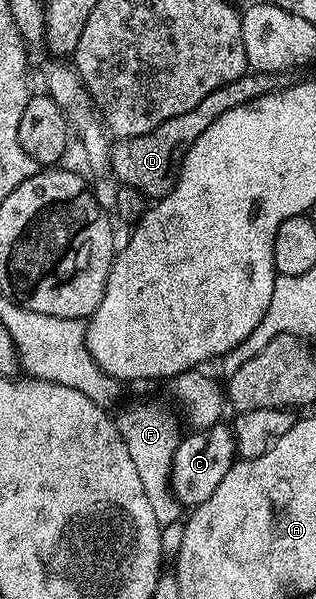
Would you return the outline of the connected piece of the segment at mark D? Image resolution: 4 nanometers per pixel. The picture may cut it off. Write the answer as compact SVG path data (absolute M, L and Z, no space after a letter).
M248 70L236 82L228 82L228 86L220 86L220 90L212 90L204 102L192 106L192 110L184 110L184 114L176 114L176 118L168 118L154 132L140 134L131 140L118 140L110 149L110 170L113 179L119 185L134 188L151 201L157 202L174 188L178 181L178 166L186 156L187 150L194 145L196 138L216 122L222 114L236 106L244 106L244 102L252 102L266 92L275 91L275 77L269 72Z

